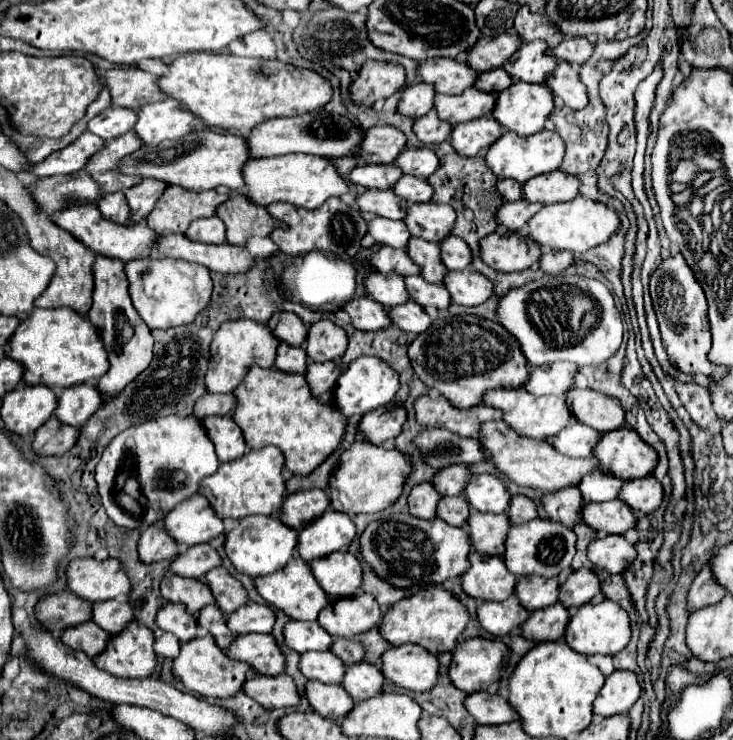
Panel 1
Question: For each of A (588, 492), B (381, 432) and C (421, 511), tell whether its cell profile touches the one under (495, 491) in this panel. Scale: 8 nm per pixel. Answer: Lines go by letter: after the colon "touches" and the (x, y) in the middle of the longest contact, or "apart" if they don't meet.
A: apart
B: apart
C: apart

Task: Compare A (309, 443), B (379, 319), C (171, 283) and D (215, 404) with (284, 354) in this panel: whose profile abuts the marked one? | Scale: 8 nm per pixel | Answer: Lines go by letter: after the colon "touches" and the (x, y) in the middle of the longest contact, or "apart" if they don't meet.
A: touches (288, 371)
B: apart
C: apart
D: apart

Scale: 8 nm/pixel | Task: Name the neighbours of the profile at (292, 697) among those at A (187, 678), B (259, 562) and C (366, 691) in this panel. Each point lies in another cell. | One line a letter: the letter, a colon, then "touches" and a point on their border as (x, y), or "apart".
A: touches (245, 681)
B: apart
C: apart

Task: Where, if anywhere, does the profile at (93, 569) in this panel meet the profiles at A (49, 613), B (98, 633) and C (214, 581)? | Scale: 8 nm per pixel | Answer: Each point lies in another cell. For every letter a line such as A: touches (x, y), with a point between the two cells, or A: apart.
A: touches (80, 596)
B: apart
C: apart

